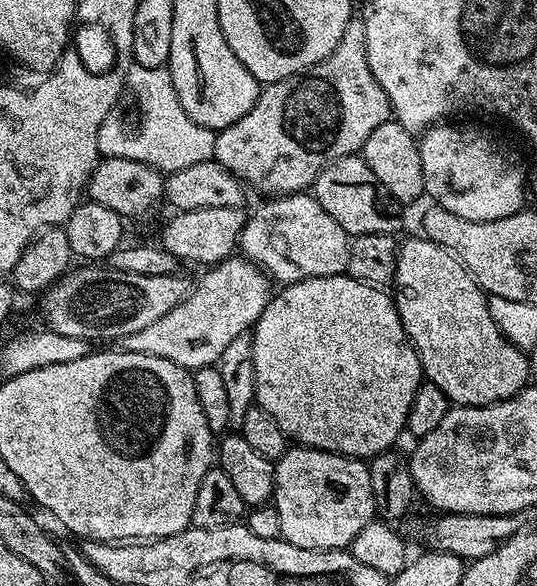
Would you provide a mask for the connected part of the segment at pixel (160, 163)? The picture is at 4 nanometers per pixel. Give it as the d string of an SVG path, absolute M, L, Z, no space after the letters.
M131 64L127 76L127 89L133 92L133 101L137 104L137 122L132 125L124 121L117 111L111 112L99 126L97 152L101 157L131 159L168 175L181 171L195 163L214 160L214 130L203 127L183 111L175 83L166 66L141 67Z

